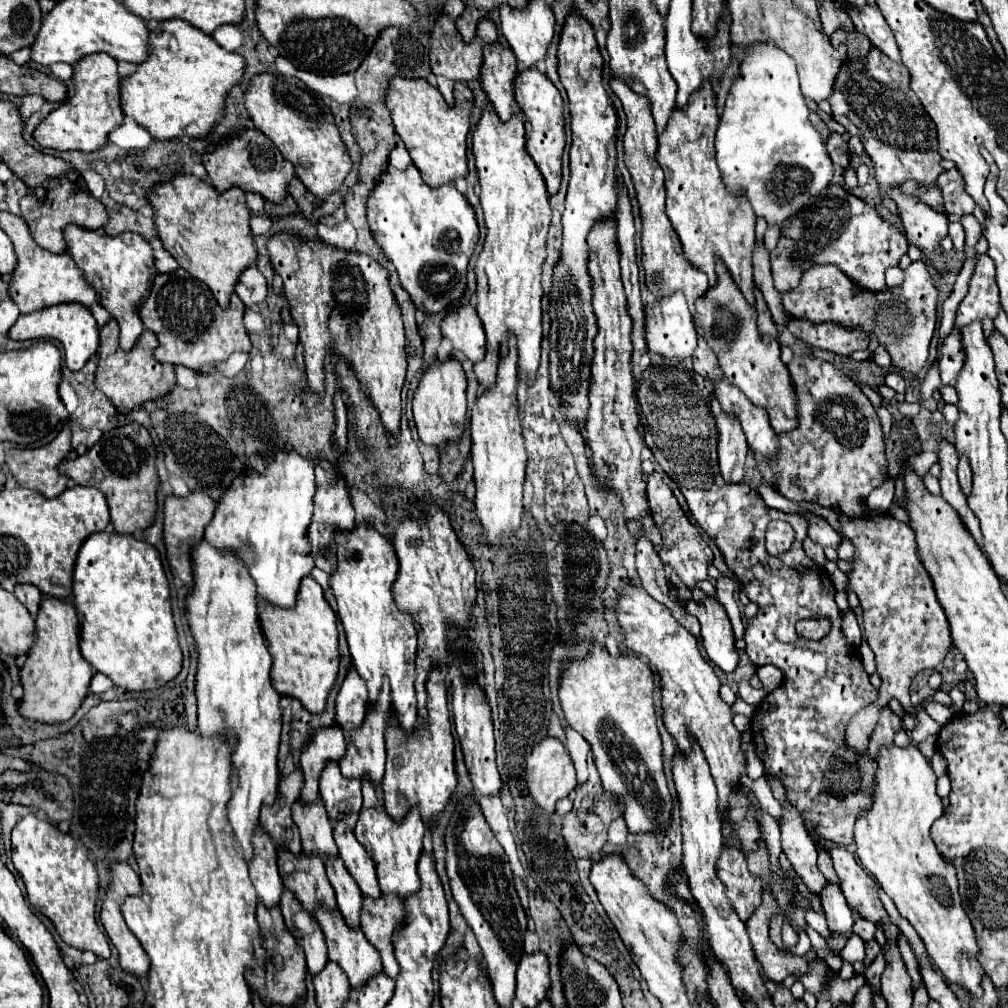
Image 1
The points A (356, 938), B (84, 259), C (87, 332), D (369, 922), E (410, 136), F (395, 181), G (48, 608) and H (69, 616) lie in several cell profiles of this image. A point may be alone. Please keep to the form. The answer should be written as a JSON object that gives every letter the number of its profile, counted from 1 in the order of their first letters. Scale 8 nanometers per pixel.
{"A":1,"B":2,"C":3,"D":4,"E":5,"F":6,"G":7,"H":7}

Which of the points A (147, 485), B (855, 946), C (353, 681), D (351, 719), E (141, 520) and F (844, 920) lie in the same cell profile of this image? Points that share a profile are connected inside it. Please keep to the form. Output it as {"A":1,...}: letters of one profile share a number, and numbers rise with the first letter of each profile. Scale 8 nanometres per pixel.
{"A":1,"B":2,"C":3,"D":3,"E":1,"F":4}

